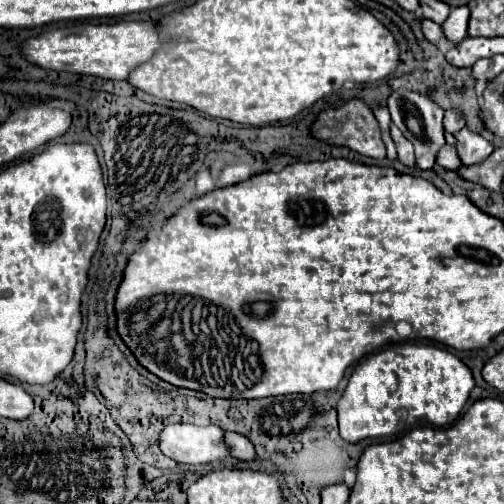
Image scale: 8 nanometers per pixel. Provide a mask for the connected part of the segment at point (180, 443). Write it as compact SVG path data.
M170 424L160 434L160 448L168 458L182 464L210 464L210 462L218 462L230 456L228 444L224 440L224 430L214 424L204 426L204 428L192 426L192 424Z

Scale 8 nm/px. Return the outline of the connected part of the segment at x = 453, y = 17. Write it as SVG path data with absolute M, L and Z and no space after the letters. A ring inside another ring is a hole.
M466 6L452 8L448 20L442 24L446 38L452 42L462 42L468 32L468 20L470 20L470 10Z

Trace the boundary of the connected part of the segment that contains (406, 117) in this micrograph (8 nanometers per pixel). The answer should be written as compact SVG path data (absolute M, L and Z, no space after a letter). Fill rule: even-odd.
M404 88L394 90L388 98L388 110L392 116L392 122L402 130L402 134L414 144L416 150L416 166L422 170L428 170L436 164L436 156L440 152L440 148L446 146L446 138L444 138L444 128L442 128L442 118L444 118L444 110L434 104L428 96L416 94L416 92L408 92Z

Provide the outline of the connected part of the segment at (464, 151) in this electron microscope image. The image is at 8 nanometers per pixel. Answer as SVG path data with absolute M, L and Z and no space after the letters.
M462 128L460 132L456 132L456 138L458 138L458 154L460 154L460 160L464 164L478 164L478 162L484 162L492 152L494 152L494 146L482 138L480 134L474 134L470 132L468 128Z

